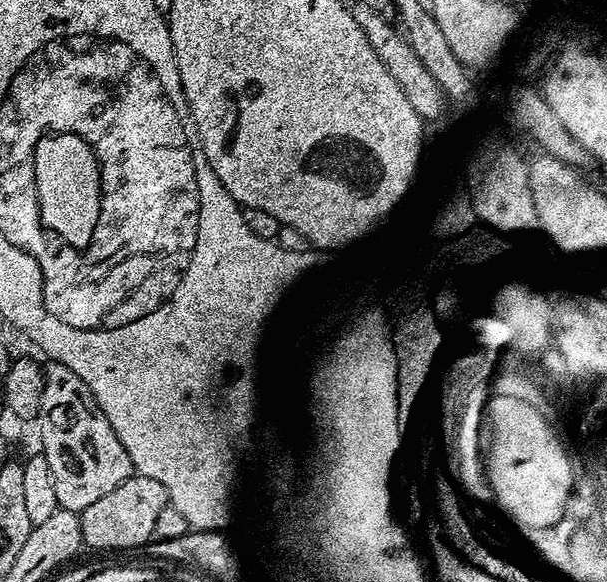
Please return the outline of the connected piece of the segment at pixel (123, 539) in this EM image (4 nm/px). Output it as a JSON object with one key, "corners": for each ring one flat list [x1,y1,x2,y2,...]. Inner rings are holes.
{"corners":[[132,474,117,489,97,497,79,515,79,529,82,542,103,551,123,551,126,547,139,547,146,539,152,538,153,521,163,507,168,506,167,494,157,481,144,475]]}

